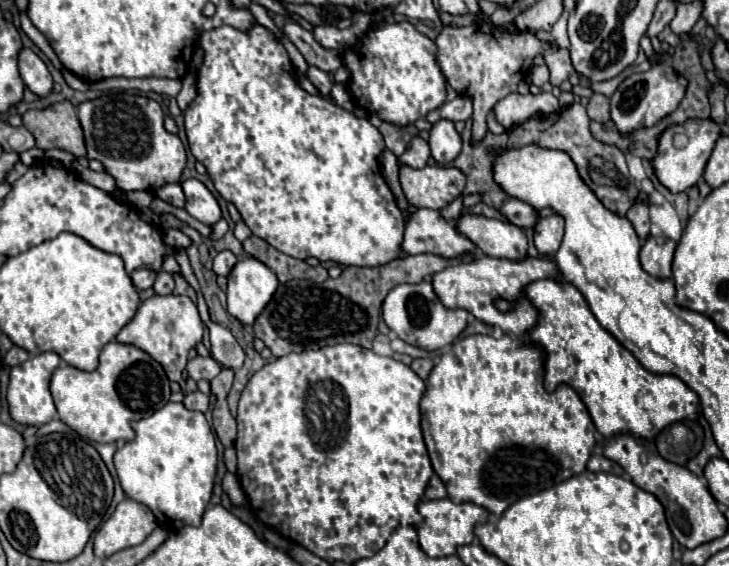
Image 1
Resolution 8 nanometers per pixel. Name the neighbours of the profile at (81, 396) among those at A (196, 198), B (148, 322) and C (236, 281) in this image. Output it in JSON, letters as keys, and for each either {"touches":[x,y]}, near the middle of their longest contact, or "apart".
{"A":"apart","B":{"touches":[148,354]},"C":"apart"}

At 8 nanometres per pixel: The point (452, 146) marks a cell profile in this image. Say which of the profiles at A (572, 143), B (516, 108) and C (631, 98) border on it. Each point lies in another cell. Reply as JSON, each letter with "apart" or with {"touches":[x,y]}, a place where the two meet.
{"A":"apart","B":"apart","C":"apart"}

